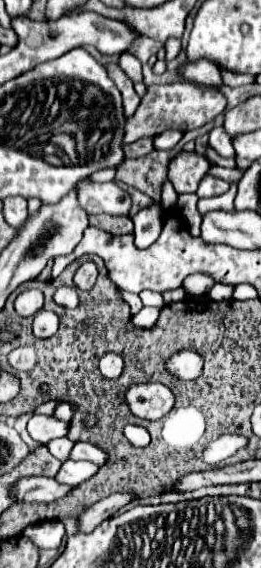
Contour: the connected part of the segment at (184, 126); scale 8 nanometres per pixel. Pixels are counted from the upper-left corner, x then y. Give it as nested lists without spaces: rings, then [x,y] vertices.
[[[192,82],[153,84],[142,96],[138,112],[128,120],[124,142],[130,144],[136,142],[138,138],[156,136],[166,130],[180,130],[180,132],[196,130],[206,122],[212,122],[224,110],[226,110],[226,96],[220,92],[220,88],[208,88],[204,84],[192,84]]]

